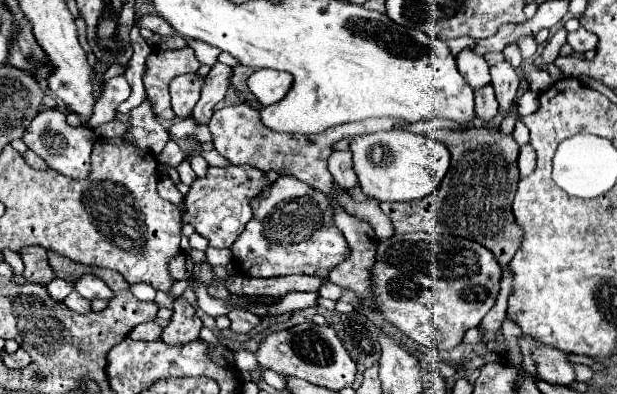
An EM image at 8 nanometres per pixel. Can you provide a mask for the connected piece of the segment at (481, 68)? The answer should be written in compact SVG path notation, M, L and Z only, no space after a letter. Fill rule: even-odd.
M463 49L455 57L455 61L457 61L459 73L465 77L465 81L473 89L481 89L481 87L487 87L491 83L487 61L479 53L475 53L473 49Z

